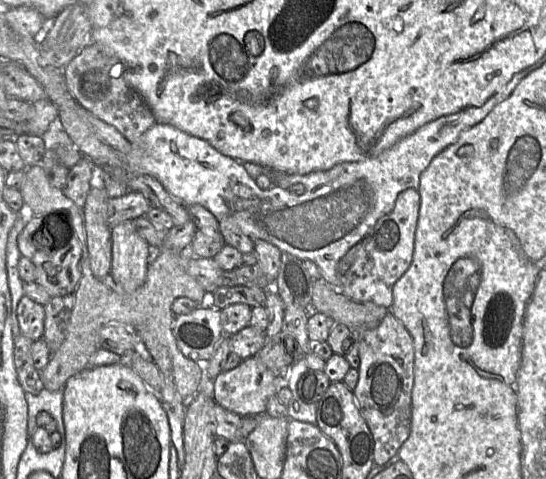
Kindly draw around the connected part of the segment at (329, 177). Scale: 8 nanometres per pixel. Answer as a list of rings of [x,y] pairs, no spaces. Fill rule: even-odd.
[[[526,68],[515,74],[483,105],[467,107],[456,113],[439,117],[402,138],[376,157],[363,161],[343,162],[328,170],[307,174],[277,174],[272,177],[276,185],[269,189],[261,189],[242,162],[222,154],[206,140],[185,133],[172,125],[157,122],[136,142],[131,143],[131,150],[122,155],[123,162],[120,167],[97,169],[96,182],[106,189],[110,197],[118,197],[130,191],[127,186],[129,179],[139,175],[150,175],[156,178],[168,194],[180,203],[202,205],[218,221],[222,218],[231,218],[252,240],[266,240],[279,248],[281,252],[290,253],[301,260],[313,261],[322,279],[329,285],[340,289],[342,276],[339,276],[337,272],[339,260],[370,232],[382,216],[392,211],[396,198],[401,192],[419,188],[420,175],[435,156],[452,145],[463,131],[481,122],[497,104],[507,99],[529,71]],[[295,183],[305,186],[305,192],[302,195],[295,195],[288,189]]]

